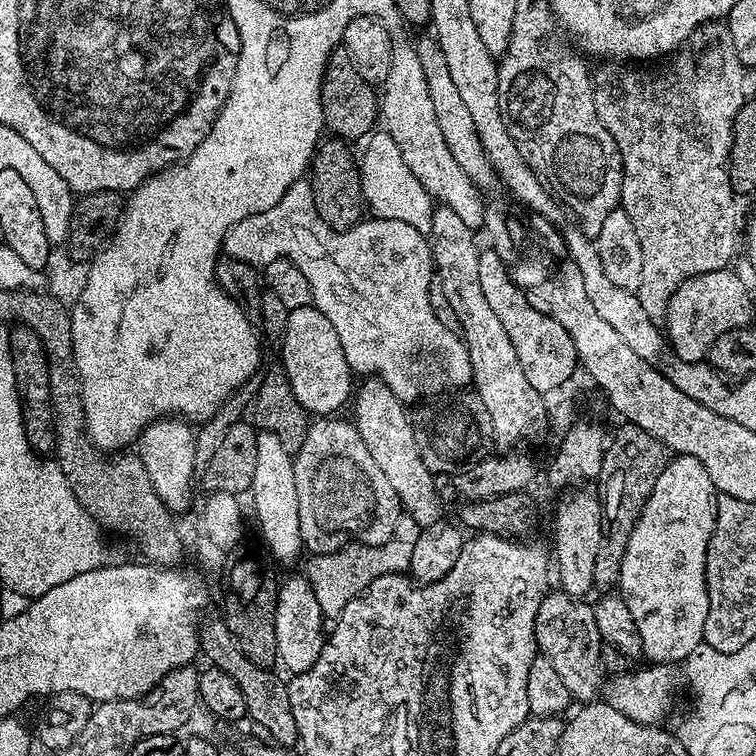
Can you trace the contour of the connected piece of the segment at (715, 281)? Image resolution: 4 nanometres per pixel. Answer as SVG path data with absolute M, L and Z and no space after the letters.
M719 268L682 282L670 298L662 324L671 351L672 348L676 351L673 352L675 359L698 364L711 353L714 342L723 332L745 327L751 321L748 320L751 316L752 300L748 297L743 278L735 276L728 268Z

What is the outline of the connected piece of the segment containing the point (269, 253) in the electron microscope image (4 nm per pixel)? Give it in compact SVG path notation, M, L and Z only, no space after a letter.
M301 178L286 189L270 210L242 218L238 226L230 229L223 251L233 260L257 266L275 260L292 260L306 274L306 282L310 282L312 304L338 330L342 354L346 354L353 373L360 375L361 372L364 378L375 377L401 404L411 406L419 396L436 396L446 391L448 384L452 388L464 388L473 383L470 354L461 333L442 326L438 314L434 314L434 306L430 306L428 287L434 279L432 245L429 237L414 226L396 220L364 218L345 232L335 232L318 214L311 183Z

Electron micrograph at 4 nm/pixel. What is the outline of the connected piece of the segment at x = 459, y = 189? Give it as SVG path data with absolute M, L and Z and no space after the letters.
M394 4L392 16L382 16L378 21L384 25L391 38L390 71L380 92L381 117L384 123L386 122L385 129L398 144L406 166L420 180L431 199L443 207L454 210L472 231L479 231L485 225L487 207L480 198L481 191L454 160L450 148L444 141L415 41L408 36L409 25Z

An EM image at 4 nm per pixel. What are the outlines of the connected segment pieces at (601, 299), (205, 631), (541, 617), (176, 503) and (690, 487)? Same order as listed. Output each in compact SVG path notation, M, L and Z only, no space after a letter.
M578 226L571 227L563 229L562 244L566 249L567 259L572 260L574 266L578 266L578 271L582 274L582 282L586 285L586 295L590 297L594 310L598 310L599 316L625 340L626 346L630 346L630 350L634 350L638 358L642 358L648 364L660 362L664 356L664 348L666 352L666 340L661 327L657 321L650 319L646 310L642 310L642 302L637 293L622 290L622 286L614 286L614 282L606 278L602 258L598 258L595 239L587 236Z
M216 618L216 620L210 621L205 628L203 625L199 629L198 635L200 637L199 651L208 659L207 663L218 670L226 670L226 674L230 674L230 678L234 678L234 682L238 682L238 686L242 690L247 719L249 721L252 719L258 727L265 728L268 731L269 738L267 737L267 739L269 741L280 746L295 745L298 740L298 726L294 726L294 714L290 710L290 694L287 683L283 679L280 681L275 676L275 671L250 662L250 658L246 658L246 654L242 654L234 634L230 634L223 619Z
M563 590L554 592L545 595L536 615L536 647L539 655L545 656L550 666L554 666L558 678L566 682L569 697L576 699L577 696L580 702L595 701L602 692L602 641L598 634L598 622L593 605L567 596Z
M165 418L149 424L138 441L138 455L150 474L150 486L169 512L179 514L192 504L192 483L196 480L196 432L191 423L180 418Z
M673 455L669 459L666 470L662 470L662 474L658 474L658 482L654 482L654 490L650 494L650 498L644 503L644 509L640 512L638 522L634 526L634 530L630 534L630 542L626 542L626 554L622 554L622 562L620 563L620 578L618 581L618 594L626 602L626 610L630 610L630 618L634 620L634 626L638 630L638 638L640 639L640 651L645 661L651 662L656 666L673 666L679 665L688 659L688 655L694 649L704 644L704 627L706 626L706 614L708 613L708 591L706 590L706 550L710 538L714 534L714 526L716 525L716 502L718 493L716 487L712 484L710 474L706 474L706 466L702 466L702 462L698 462L698 458L690 458L689 456Z

